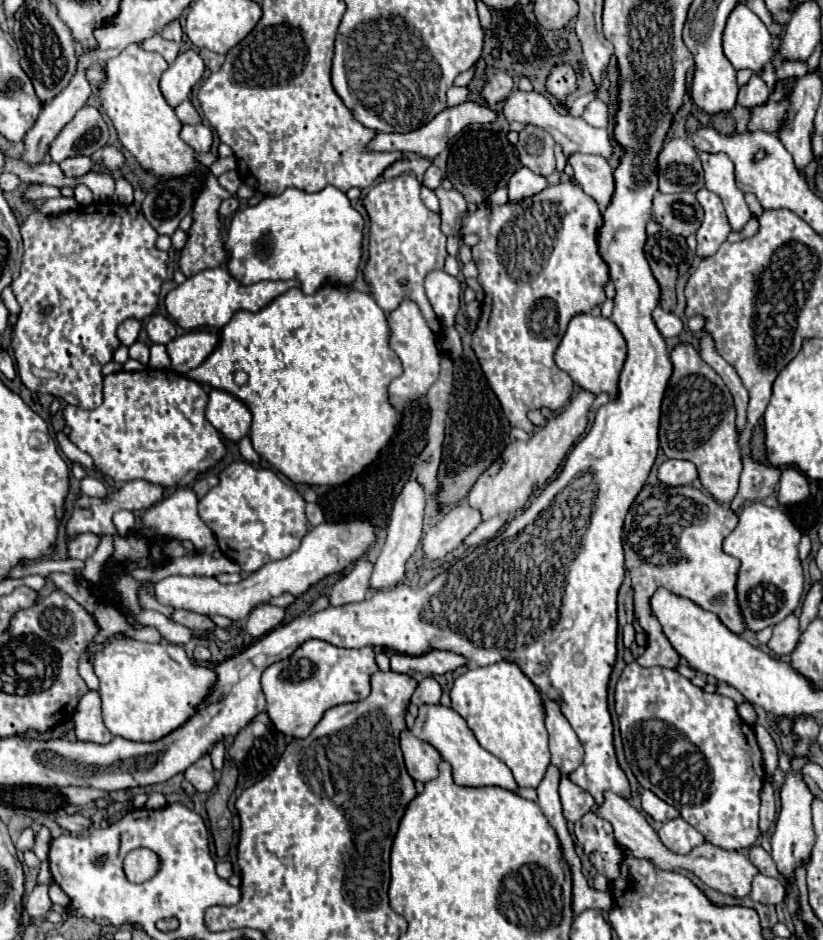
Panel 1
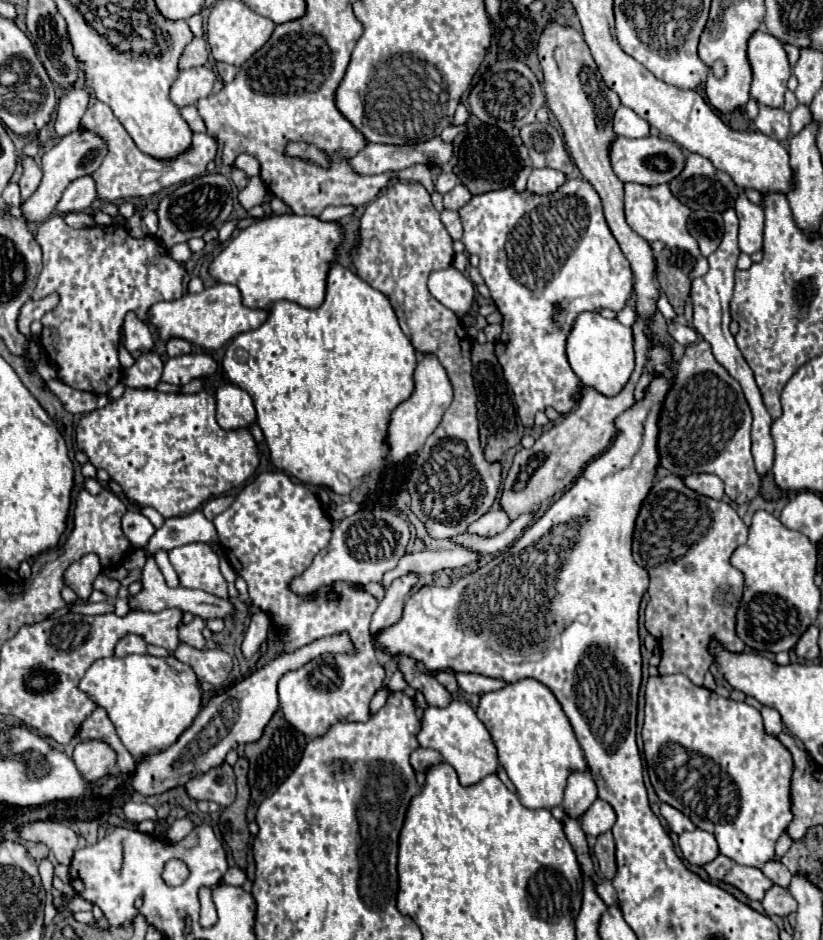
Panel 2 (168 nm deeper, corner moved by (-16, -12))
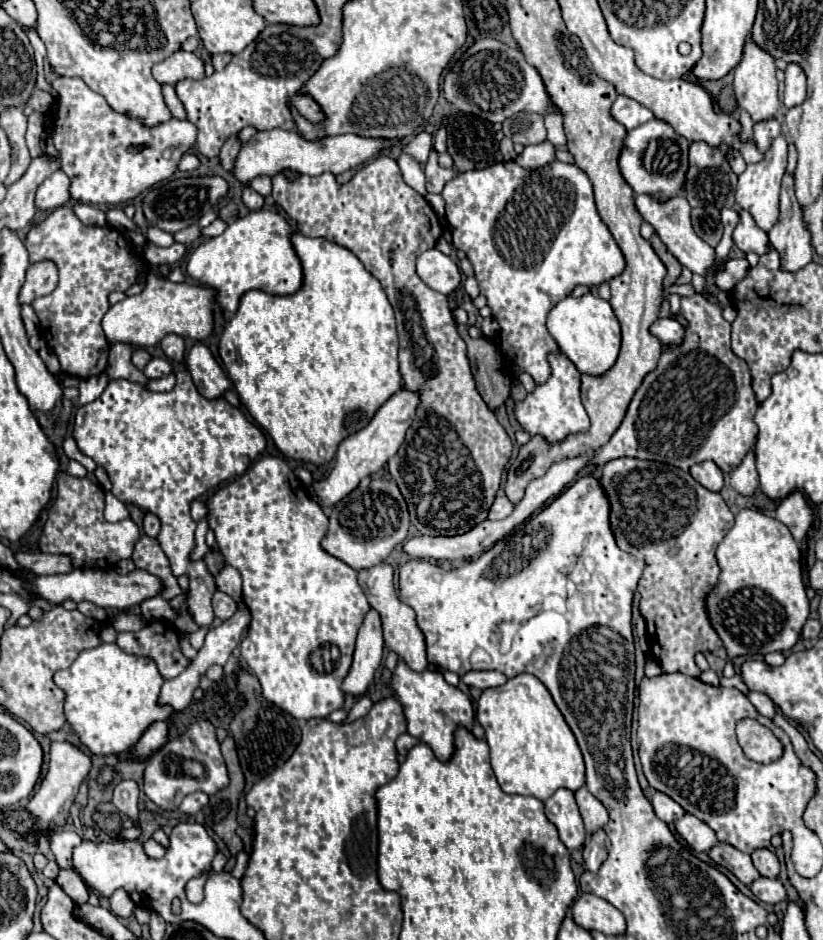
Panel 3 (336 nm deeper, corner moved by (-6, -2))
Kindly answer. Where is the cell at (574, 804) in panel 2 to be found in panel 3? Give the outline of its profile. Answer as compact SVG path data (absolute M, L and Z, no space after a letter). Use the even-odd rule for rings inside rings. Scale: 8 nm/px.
M560 788L546 802L546 816L558 828L560 840L568 850L582 846L584 842L584 826L578 804L574 802L574 792Z

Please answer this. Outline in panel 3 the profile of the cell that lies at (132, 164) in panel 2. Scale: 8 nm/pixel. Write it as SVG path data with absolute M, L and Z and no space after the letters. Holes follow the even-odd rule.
M60 76L54 80L54 88L58 90L56 102L56 116L54 124L48 120L48 130L52 128L54 146L62 158L62 170L70 176L70 196L82 204L122 204L136 198L140 192L148 190L150 186L168 180L176 170L180 158L194 146L198 128L188 120L172 118L170 122L146 128L138 120L132 120L124 114L114 112L102 94L90 90L84 80L80 78L66 78Z

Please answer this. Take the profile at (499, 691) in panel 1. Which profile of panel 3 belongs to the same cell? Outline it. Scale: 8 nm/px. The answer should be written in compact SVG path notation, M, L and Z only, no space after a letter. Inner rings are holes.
M518 674L502 686L482 690L482 694L476 702L476 718L482 724L484 738L490 746L492 770L498 778L500 788L506 794L534 796L544 802L558 788L570 788L576 792L584 784L584 760L582 760L582 752L576 744L576 738L574 738L572 730L568 728L568 724L564 722L560 710L556 708L550 692L536 676Z

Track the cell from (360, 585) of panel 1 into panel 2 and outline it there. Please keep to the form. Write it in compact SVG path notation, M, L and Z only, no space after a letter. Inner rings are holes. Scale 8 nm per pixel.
M458 548L454 550L418 550L418 552L408 552L394 570L386 572L382 578L384 588L392 584L392 580L406 576L406 574L430 574L438 572L444 568L462 568L466 564L476 562L480 556L472 556L472 552L460 552Z

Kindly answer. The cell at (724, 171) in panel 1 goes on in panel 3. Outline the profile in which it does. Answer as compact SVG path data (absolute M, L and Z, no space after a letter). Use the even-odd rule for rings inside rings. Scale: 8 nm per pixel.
M738 210L740 214L740 222L734 228L734 244L738 246L738 250L742 252L756 252L756 254L764 254L768 250L768 236L764 230L760 230L754 224L754 218L750 218L748 210Z

